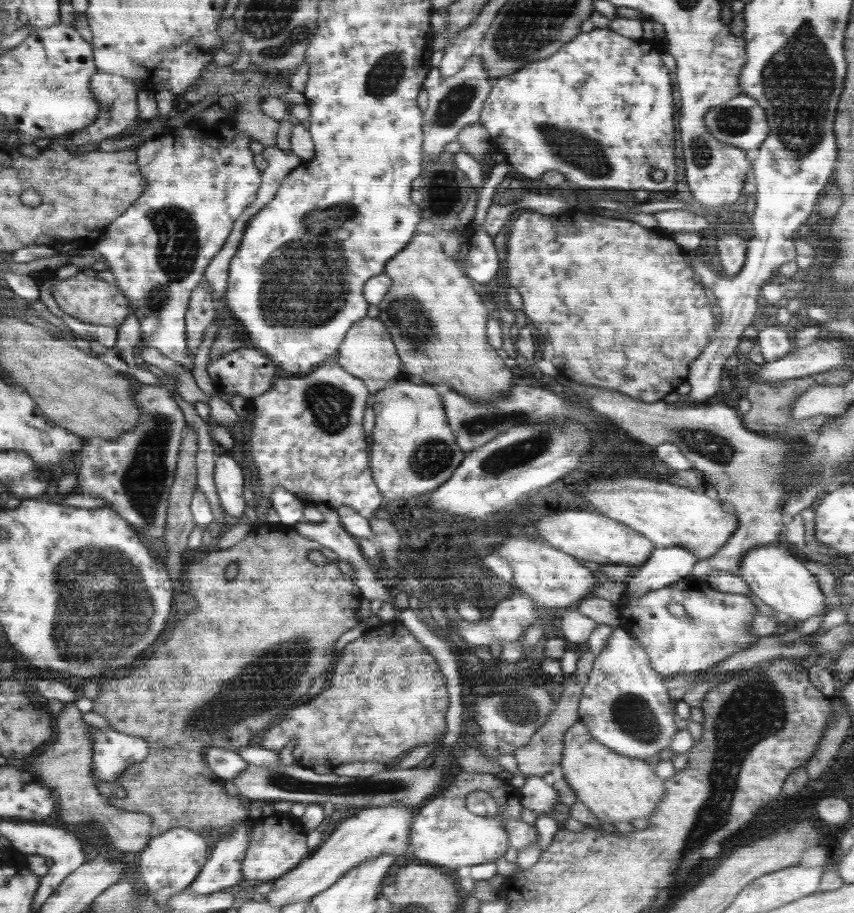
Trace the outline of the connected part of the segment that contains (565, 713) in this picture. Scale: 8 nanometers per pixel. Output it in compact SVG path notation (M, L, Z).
M586 650L586 652L580 656L577 661L577 668L573 672L572 677L566 678L567 681L564 691L559 702L555 705L555 709L550 713L548 720L531 736L530 742L526 746L519 748L512 754L516 766L518 766L518 771L522 772L522 774L538 775L542 777L550 773L558 763L561 763L565 747L563 743L564 733L579 720L579 702L584 685L588 683L594 659L595 654L590 650Z

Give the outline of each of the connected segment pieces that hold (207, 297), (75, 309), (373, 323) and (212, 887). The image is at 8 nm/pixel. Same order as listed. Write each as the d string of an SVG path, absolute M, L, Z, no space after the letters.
M203 277L201 284L197 286L189 301L187 315L188 347L189 354L195 356L198 346L202 344L206 328L212 324L215 318L215 302L211 288Z
M82 272L66 280L59 280L51 289L60 310L82 322L119 327L131 313L128 312L128 300L124 298L122 290L116 292L116 285L100 282L96 277L84 276Z
M370 317L363 318L349 329L345 341L342 342L341 349L336 355L336 361L350 374L357 375L358 378L371 378L375 382L377 379L392 380L400 374L400 366L403 364L398 355L385 323L381 319Z
M254 819L241 821L236 824L232 836L228 836L216 844L213 856L208 862L205 862L200 876L190 885L190 890L194 894L210 894L223 889L234 890L234 886L237 886L243 875L241 862L254 823Z

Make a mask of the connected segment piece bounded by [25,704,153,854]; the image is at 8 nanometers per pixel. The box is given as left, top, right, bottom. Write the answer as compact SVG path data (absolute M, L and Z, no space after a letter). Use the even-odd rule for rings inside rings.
M73 704L64 705L56 721L59 728L58 738L46 749L44 755L39 755L34 762L26 764L26 771L34 774L46 788L55 793L57 811L51 816L53 823L73 827L88 820L98 821L104 824L105 834L109 836L112 848L126 854L142 852L151 838L149 832L153 818L143 812L116 808L108 804L98 792L90 770L94 763L91 743L91 728L94 726L83 722L82 714Z

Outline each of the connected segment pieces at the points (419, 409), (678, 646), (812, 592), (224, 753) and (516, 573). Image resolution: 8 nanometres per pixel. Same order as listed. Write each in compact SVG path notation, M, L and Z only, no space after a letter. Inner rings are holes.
M399 379L394 386L377 389L374 395L375 425L371 432L372 469L382 494L390 498L410 498L416 494L433 492L444 485L465 460L466 453L457 445L456 435L446 418L441 389L433 384L415 379Z
M693 577L684 578L671 585L643 594L641 597L624 597L620 601L620 626L630 631L641 642L641 646L649 653L649 661L658 674L674 675L686 672L699 672L724 660L728 655L742 652L758 642L758 637L752 633L752 620L758 614L758 609L746 595L720 592L712 589ZM679 603L688 618L680 620L668 612L670 604Z
M778 538L757 549L750 549L745 557L741 558L739 575L746 581L751 592L782 616L802 622L810 616L821 616L820 612L826 616L828 612L824 610L824 596L818 588L816 578L788 550L778 548L778 544L785 543L782 538Z
M207 746L203 748L203 757L205 765L226 781L232 781L235 776L246 769L246 762L238 752L225 748Z
M510 534L508 540L502 544L494 546L494 553L501 556L513 570L512 585L523 590L542 609L542 611L563 611L572 605L578 605L583 598L591 596L590 590L595 582L602 582L604 579L598 573L590 571L580 563L581 559L574 555L566 554L558 548L554 548L544 542L532 540L530 538L517 538Z

